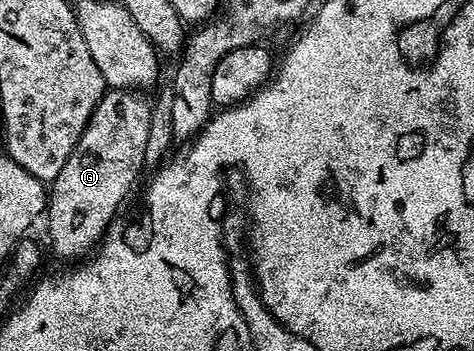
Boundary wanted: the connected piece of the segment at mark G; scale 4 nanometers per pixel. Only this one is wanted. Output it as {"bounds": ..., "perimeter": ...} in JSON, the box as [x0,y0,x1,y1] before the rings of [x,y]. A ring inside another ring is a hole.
{"bounds":[47,87,150,260],"perimeter":[[[128,87],[106,91],[91,114],[75,150],[47,192],[49,240],[54,252],[65,260],[85,258],[105,239],[109,225],[122,211],[121,203],[146,171],[144,154],[150,136],[150,101]]]}

